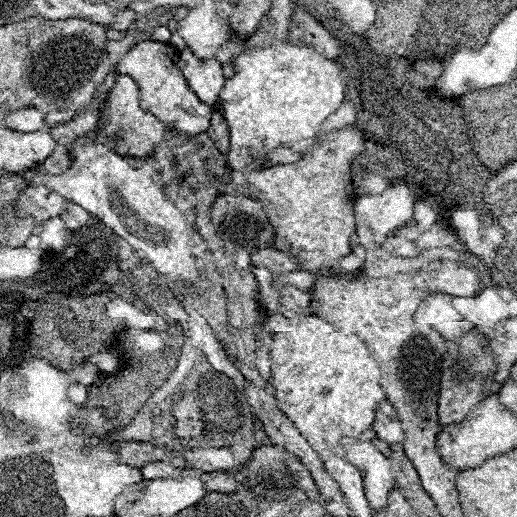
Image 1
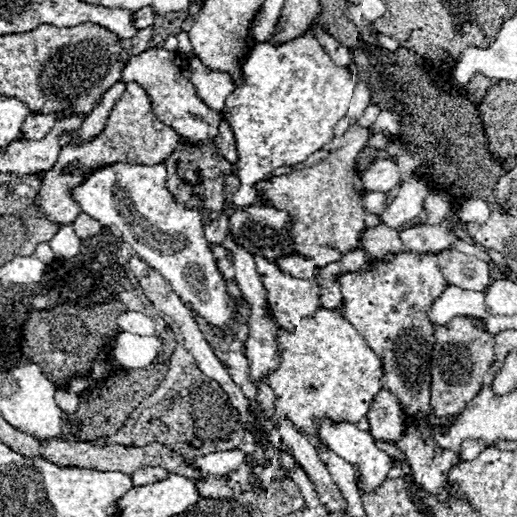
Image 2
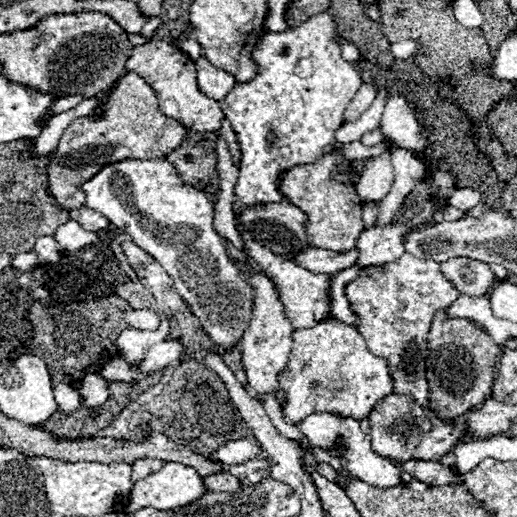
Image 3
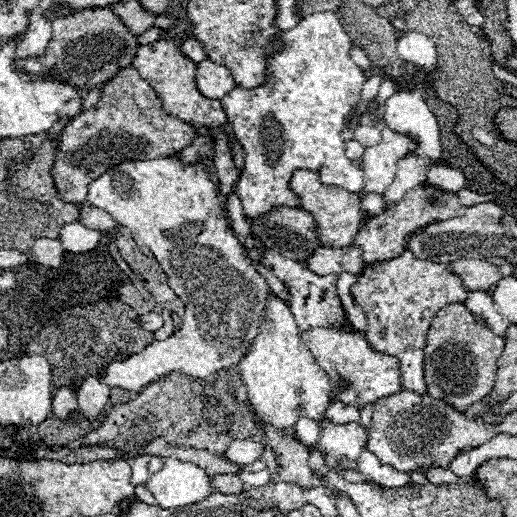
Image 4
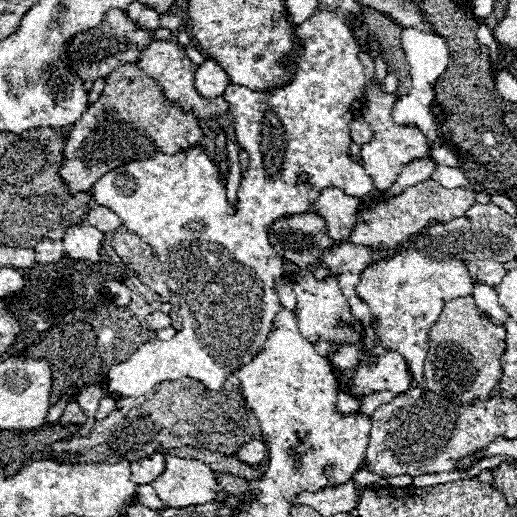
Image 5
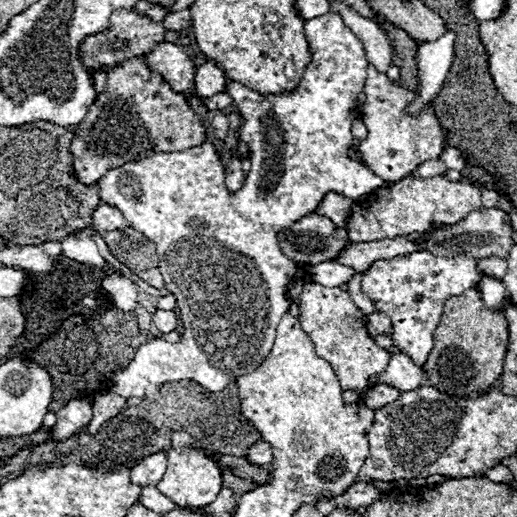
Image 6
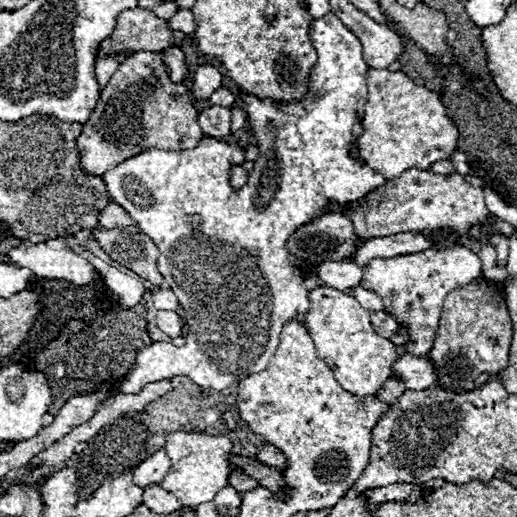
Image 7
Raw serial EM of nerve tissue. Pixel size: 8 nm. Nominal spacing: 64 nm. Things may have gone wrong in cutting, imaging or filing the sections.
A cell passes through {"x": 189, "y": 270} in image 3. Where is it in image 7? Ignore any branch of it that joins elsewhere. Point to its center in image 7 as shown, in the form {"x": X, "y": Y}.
{"x": 238, "y": 286}

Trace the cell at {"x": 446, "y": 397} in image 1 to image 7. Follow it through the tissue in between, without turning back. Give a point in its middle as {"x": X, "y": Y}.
{"x": 474, "y": 334}

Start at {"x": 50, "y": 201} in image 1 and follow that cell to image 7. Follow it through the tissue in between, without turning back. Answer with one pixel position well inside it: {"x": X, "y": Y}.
{"x": 141, "y": 109}

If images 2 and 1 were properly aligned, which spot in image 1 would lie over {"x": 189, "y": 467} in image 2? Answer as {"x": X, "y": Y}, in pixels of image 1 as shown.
{"x": 198, "y": 461}

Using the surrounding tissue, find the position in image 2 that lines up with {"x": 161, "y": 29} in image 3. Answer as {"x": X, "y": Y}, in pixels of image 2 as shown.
{"x": 160, "y": 36}

